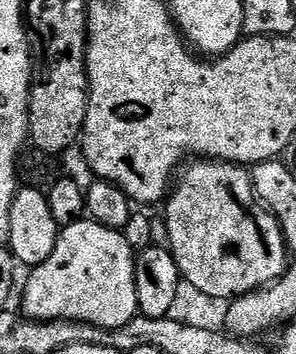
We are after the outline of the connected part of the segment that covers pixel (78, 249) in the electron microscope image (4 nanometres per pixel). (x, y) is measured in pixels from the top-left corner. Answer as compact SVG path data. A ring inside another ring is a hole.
M81 218L60 229L54 254L31 269L22 295L22 312L30 320L72 320L95 328L121 328L137 316L134 282L136 256L123 231Z

